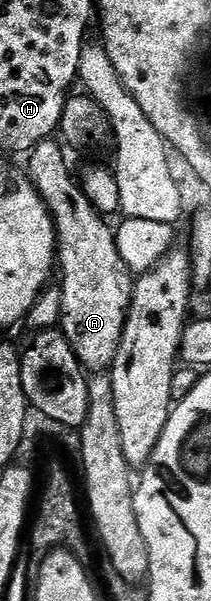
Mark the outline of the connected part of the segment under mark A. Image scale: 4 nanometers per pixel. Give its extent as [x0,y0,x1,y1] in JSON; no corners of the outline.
[27,138,135,374]

